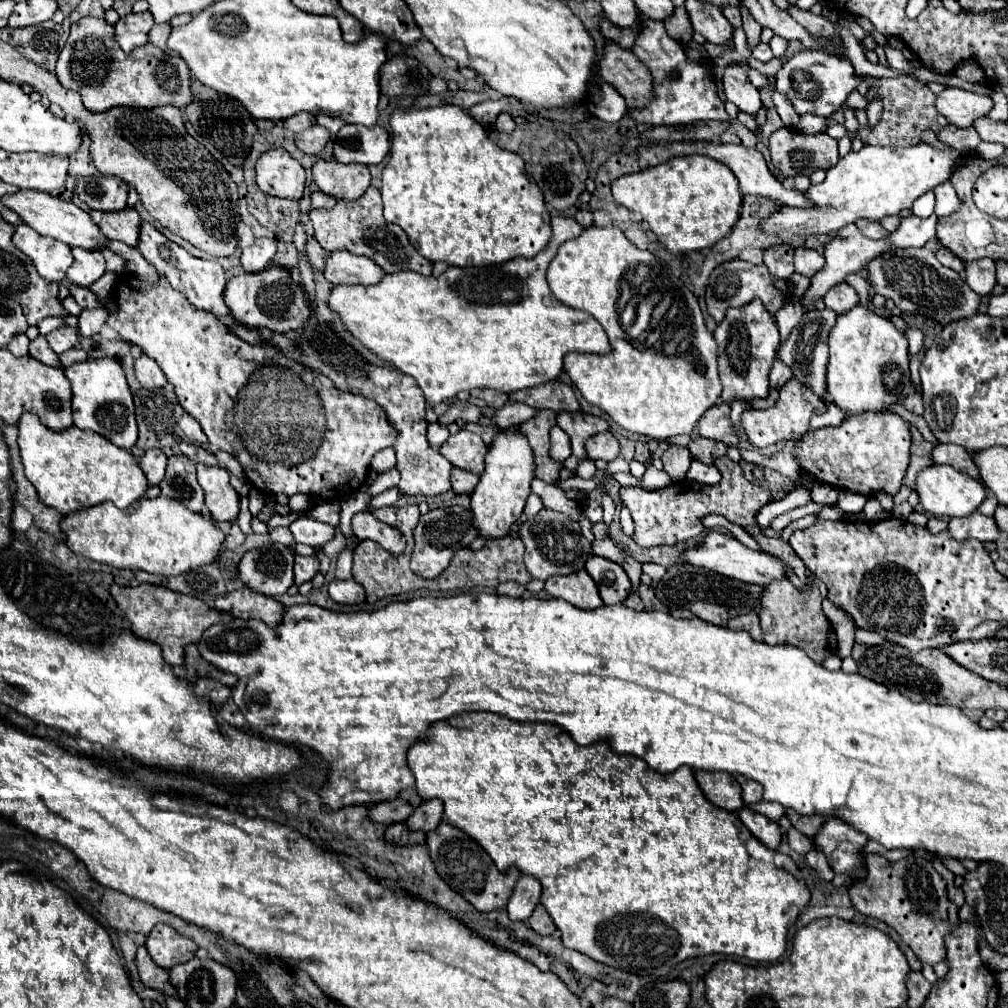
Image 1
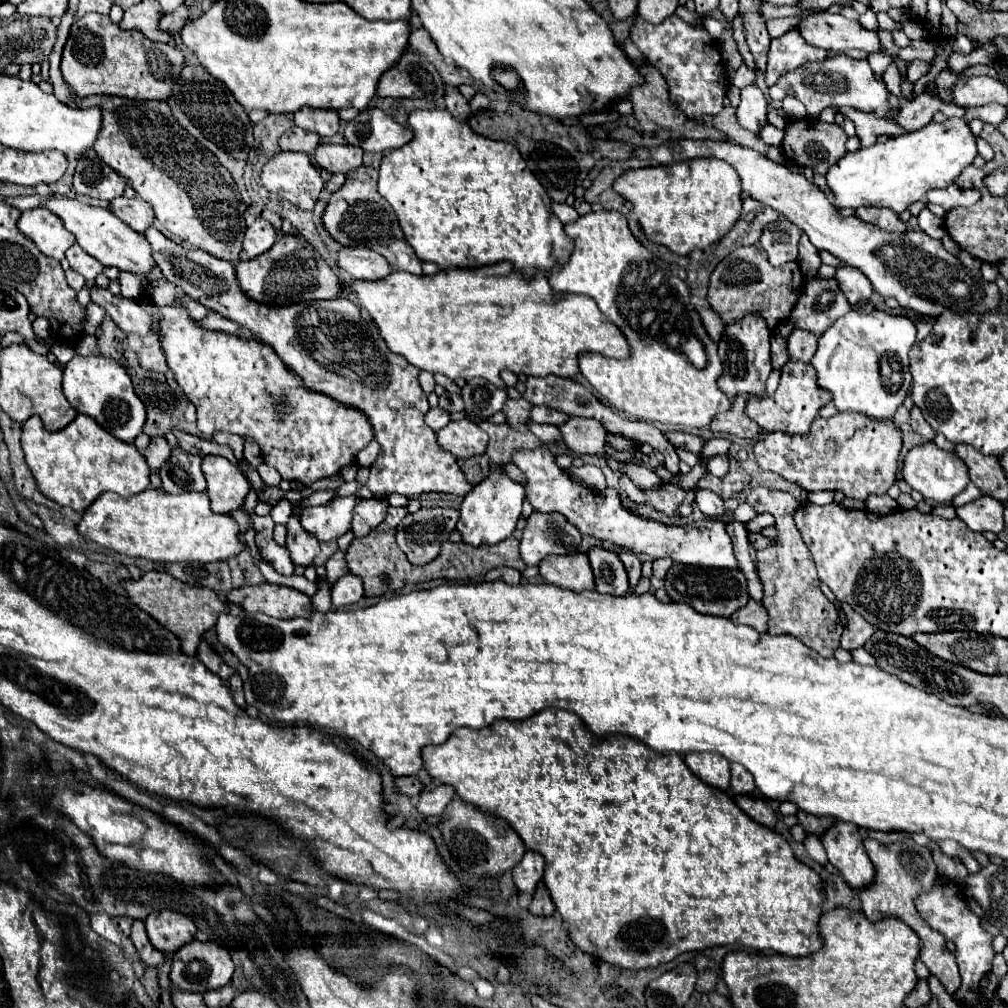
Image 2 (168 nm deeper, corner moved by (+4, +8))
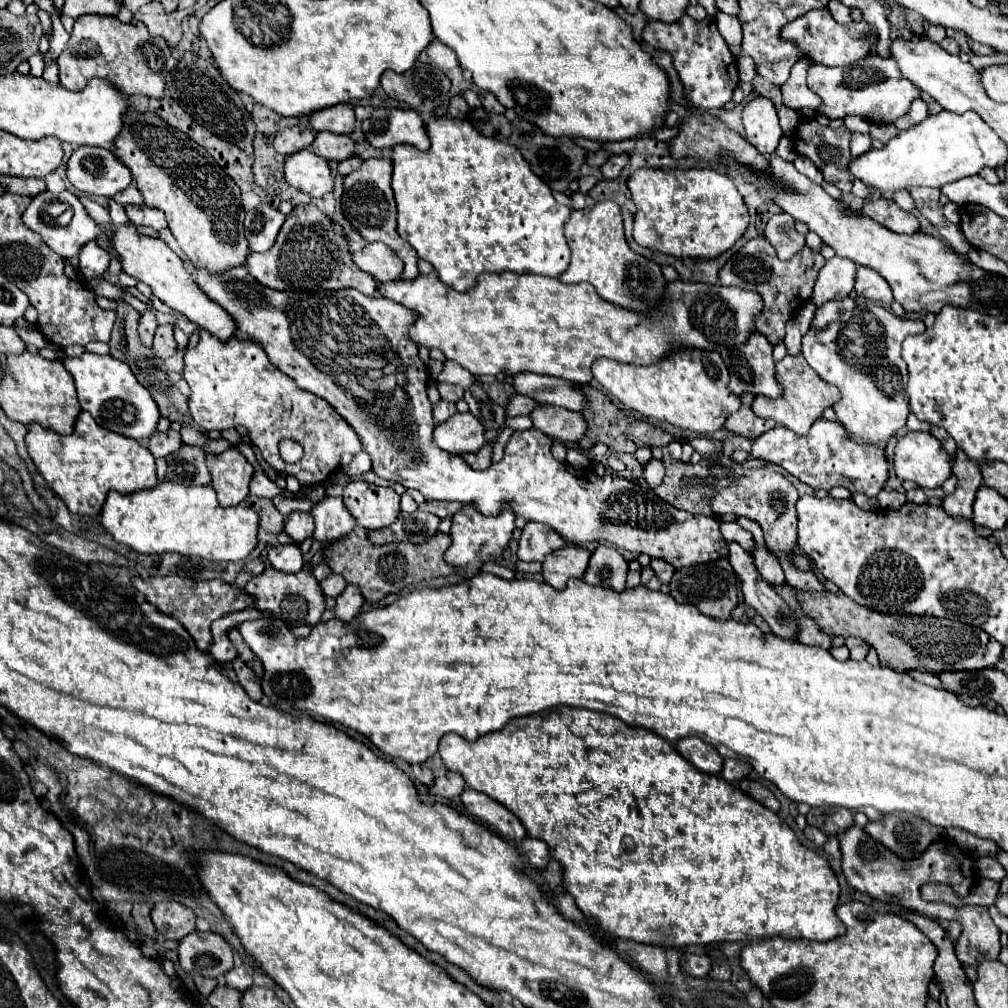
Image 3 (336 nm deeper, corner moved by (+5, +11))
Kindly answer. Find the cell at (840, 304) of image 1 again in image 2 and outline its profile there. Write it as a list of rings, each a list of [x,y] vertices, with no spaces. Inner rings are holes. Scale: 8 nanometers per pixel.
[[[844,266],[836,272],[836,280],[840,282],[840,288],[842,292],[846,294],[848,302],[852,306],[856,306],[862,298],[864,300],[870,300],[874,288],[870,284],[870,280],[864,278],[864,274],[858,270],[858,268],[852,268],[852,266]]]

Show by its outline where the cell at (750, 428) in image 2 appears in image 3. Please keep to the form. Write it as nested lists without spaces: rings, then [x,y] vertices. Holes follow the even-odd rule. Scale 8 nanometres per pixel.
[[[743,393],[741,395],[741,409],[731,413],[723,427],[727,431],[731,431],[731,433],[737,433],[737,435],[743,435],[743,437],[749,437],[749,439],[757,439],[765,431],[773,429],[775,423],[771,419],[755,417],[753,411],[751,411],[751,401],[753,401],[753,395],[751,393]]]

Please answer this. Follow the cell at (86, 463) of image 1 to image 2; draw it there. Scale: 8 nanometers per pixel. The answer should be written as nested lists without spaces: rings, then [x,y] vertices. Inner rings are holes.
[[[78,414],[74,422],[58,432],[48,432],[38,416],[28,418],[22,424],[22,450],[38,490],[60,506],[70,506],[80,514],[102,492],[110,490],[120,496],[132,496],[150,486],[150,468],[136,446],[114,438],[86,414]]]

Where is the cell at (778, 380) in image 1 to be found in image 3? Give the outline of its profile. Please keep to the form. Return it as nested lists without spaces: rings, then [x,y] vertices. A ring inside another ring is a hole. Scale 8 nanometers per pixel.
[[[849,297],[849,299],[843,299],[843,301],[829,301],[829,303],[825,303],[823,307],[819,307],[819,309],[815,311],[815,317],[813,317],[813,321],[811,321],[811,329],[815,329],[815,331],[825,329],[825,327],[831,325],[833,321],[837,321],[841,313],[853,311],[855,307],[855,300],[851,299],[851,297]]]

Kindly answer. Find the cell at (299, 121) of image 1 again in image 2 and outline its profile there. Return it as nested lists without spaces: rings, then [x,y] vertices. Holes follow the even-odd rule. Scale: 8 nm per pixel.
[[[304,108],[294,114],[296,126],[308,132],[316,132],[322,138],[324,136],[334,136],[340,130],[340,116],[338,110],[314,110],[314,108]]]

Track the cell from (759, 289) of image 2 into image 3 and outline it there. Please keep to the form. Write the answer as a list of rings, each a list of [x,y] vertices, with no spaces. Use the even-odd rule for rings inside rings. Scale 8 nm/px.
[[[757,237],[747,241],[737,253],[729,257],[729,261],[719,271],[719,283],[725,287],[757,291],[763,297],[763,309],[755,319],[755,329],[763,333],[771,345],[777,345],[785,335],[785,323],[789,317],[795,315],[809,299],[809,293],[813,293],[813,283],[817,281],[817,273],[823,265],[825,259],[821,253],[813,253],[809,247],[789,261],[779,261],[771,243],[765,237]]]

